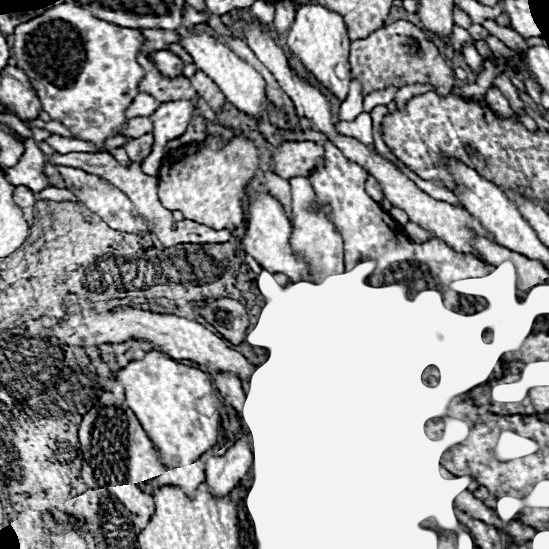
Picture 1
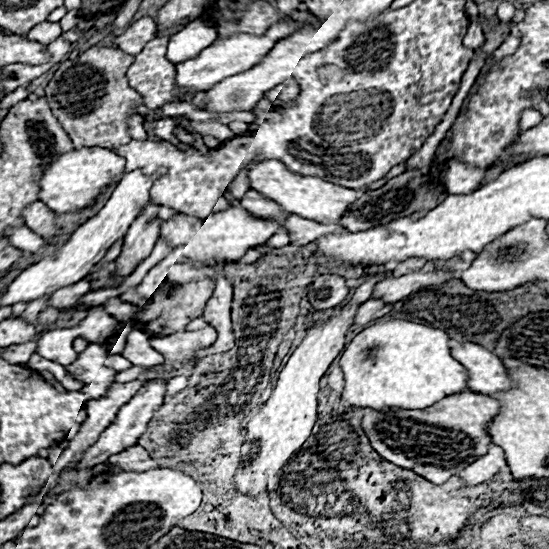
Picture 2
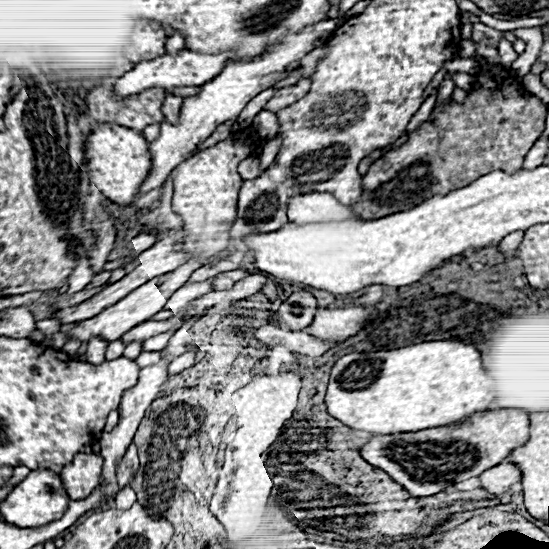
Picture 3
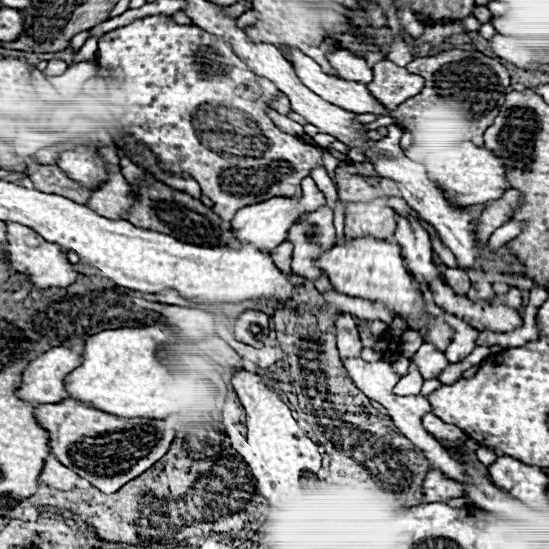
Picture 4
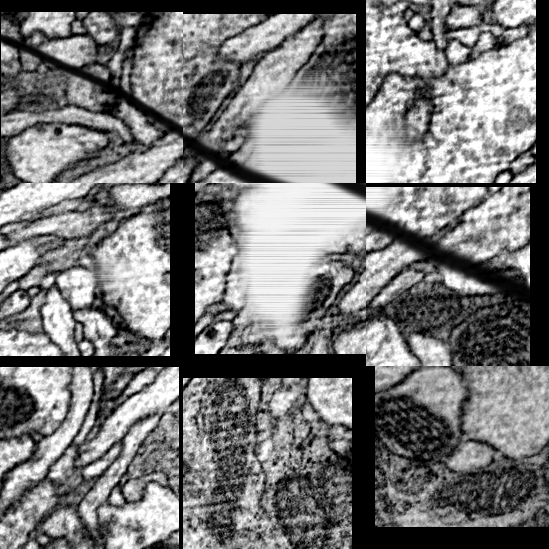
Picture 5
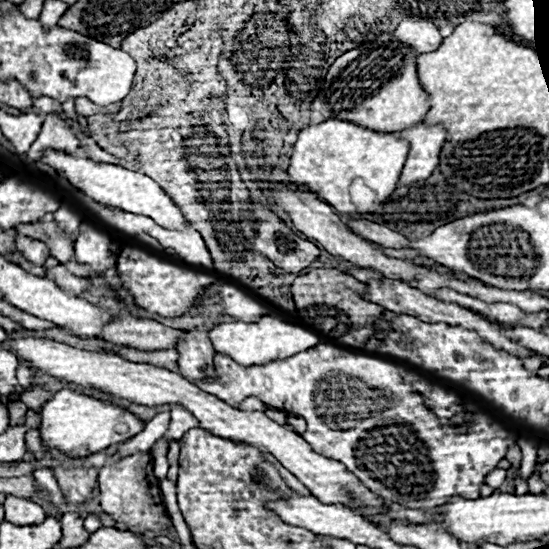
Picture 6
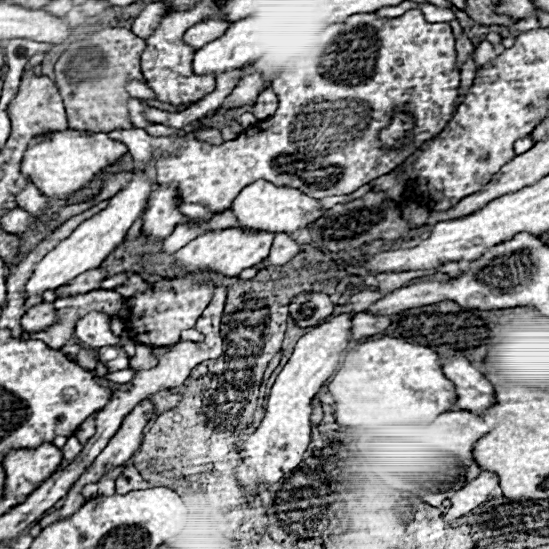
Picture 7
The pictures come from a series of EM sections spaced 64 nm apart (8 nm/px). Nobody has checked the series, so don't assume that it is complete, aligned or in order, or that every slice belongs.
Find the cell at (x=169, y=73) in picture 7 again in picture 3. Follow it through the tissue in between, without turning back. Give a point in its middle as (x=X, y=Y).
(x=147, y=41)

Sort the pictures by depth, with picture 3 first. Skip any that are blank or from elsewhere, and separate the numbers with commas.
3, 4, 2, 7, 1, 6, 5

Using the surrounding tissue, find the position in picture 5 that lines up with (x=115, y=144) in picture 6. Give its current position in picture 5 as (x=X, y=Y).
(x=155, y=439)

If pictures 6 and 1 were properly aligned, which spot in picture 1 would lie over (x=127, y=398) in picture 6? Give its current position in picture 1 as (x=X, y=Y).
(x=318, y=86)

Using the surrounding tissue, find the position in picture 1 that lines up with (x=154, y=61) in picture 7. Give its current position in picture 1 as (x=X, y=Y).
(x=432, y=114)

